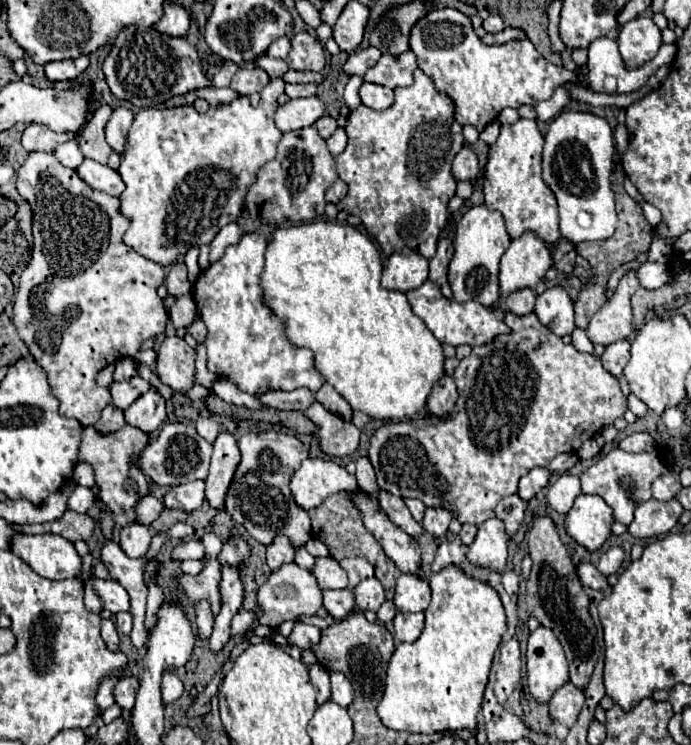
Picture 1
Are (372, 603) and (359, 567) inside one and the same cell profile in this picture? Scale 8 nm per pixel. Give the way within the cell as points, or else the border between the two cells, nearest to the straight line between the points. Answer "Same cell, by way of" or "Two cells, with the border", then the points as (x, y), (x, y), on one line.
Two cells, with the border (353, 589), (355, 589), (363, 580), (366, 580), (367, 578), (372, 578), (374, 575)

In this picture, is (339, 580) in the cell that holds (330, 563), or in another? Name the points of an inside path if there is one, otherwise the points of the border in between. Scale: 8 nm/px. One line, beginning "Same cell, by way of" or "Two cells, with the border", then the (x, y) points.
Same cell, by way of (337, 571)

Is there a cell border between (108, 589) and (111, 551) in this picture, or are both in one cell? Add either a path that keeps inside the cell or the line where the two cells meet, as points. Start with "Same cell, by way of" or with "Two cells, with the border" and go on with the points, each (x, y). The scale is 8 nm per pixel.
Two cells, with the border (111, 579), (115, 579), (117, 582), (119, 582), (121, 586), (123, 586), (125, 590), (127, 590), (127, 594), (129, 594), (130, 598), (129, 611)

